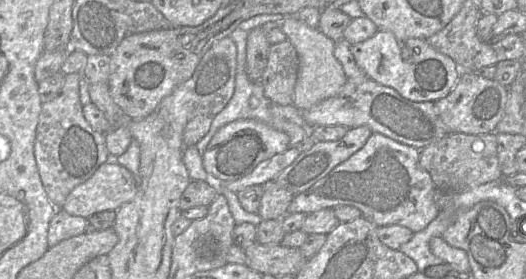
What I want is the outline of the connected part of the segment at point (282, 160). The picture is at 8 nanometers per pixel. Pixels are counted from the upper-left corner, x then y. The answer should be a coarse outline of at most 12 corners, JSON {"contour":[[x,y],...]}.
{"contour":[[289,148],[262,161],[248,175],[222,182],[238,193],[272,181],[300,152]]}

